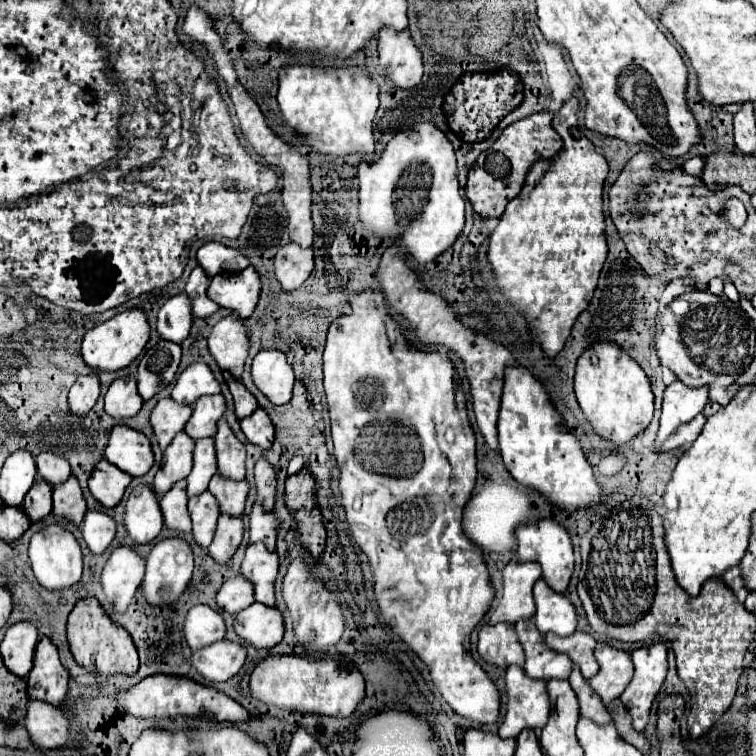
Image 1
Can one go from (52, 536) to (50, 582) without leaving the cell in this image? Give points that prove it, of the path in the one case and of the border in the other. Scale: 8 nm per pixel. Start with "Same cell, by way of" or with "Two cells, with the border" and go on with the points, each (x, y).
Same cell, by way of (57, 559)

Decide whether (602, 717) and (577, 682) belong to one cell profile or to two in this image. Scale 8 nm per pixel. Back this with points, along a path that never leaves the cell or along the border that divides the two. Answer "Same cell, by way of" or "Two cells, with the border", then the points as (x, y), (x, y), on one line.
Same cell, by way of (591, 703)

